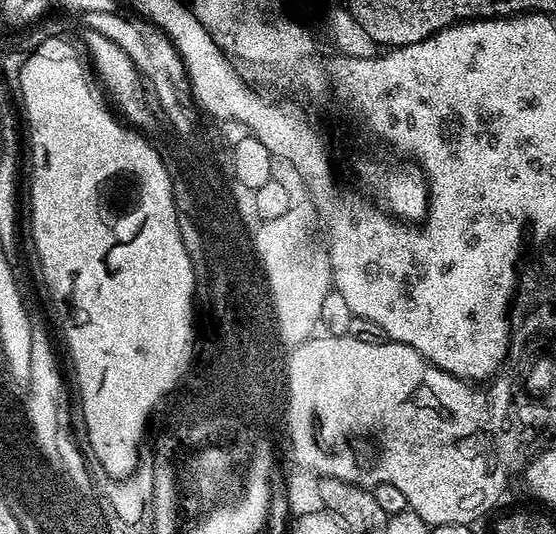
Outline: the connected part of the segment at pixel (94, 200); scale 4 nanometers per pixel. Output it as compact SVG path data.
M44 37L36 49L22 59L23 67L19 70L17 94L21 99L22 113L25 115L25 126L27 122L27 130L31 133L31 238L35 241L35 254L43 265L43 282L47 285L60 316L63 317L63 338L67 341L68 352L71 353L71 366L75 369L75 382L79 385L79 398L83 401L87 442L95 453L94 461L104 474L116 479L128 479L136 473L140 465L139 445L143 442L143 433L149 430L156 398L163 395L163 390L170 388L171 377L177 376L181 368L186 366L190 341L188 313L196 305L197 266L182 243L172 179L162 156L152 143L150 146L139 135L142 133L138 129L120 121L116 111L109 105L100 83L93 77L84 55L79 54L75 54L74 48L63 38Z

